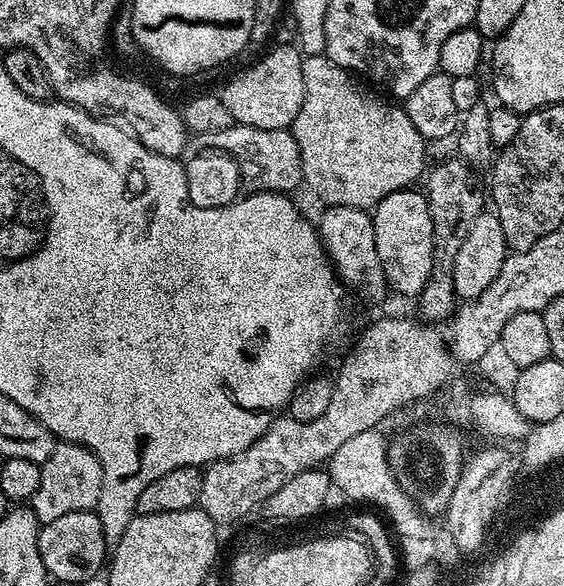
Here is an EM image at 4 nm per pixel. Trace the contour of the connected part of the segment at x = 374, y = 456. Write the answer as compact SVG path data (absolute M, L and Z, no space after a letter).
M369 428L361 431L353 438L348 438L344 445L336 450L336 454L330 456L328 461L328 471L331 481L348 498L356 502L370 502L380 506L385 512L387 521L391 524L393 533L418 534L418 536L430 536L430 532L439 530L449 504L441 503L439 507L434 507L433 512L425 515L419 511L402 487L390 466L387 458L389 448L387 437L384 438L381 429Z

